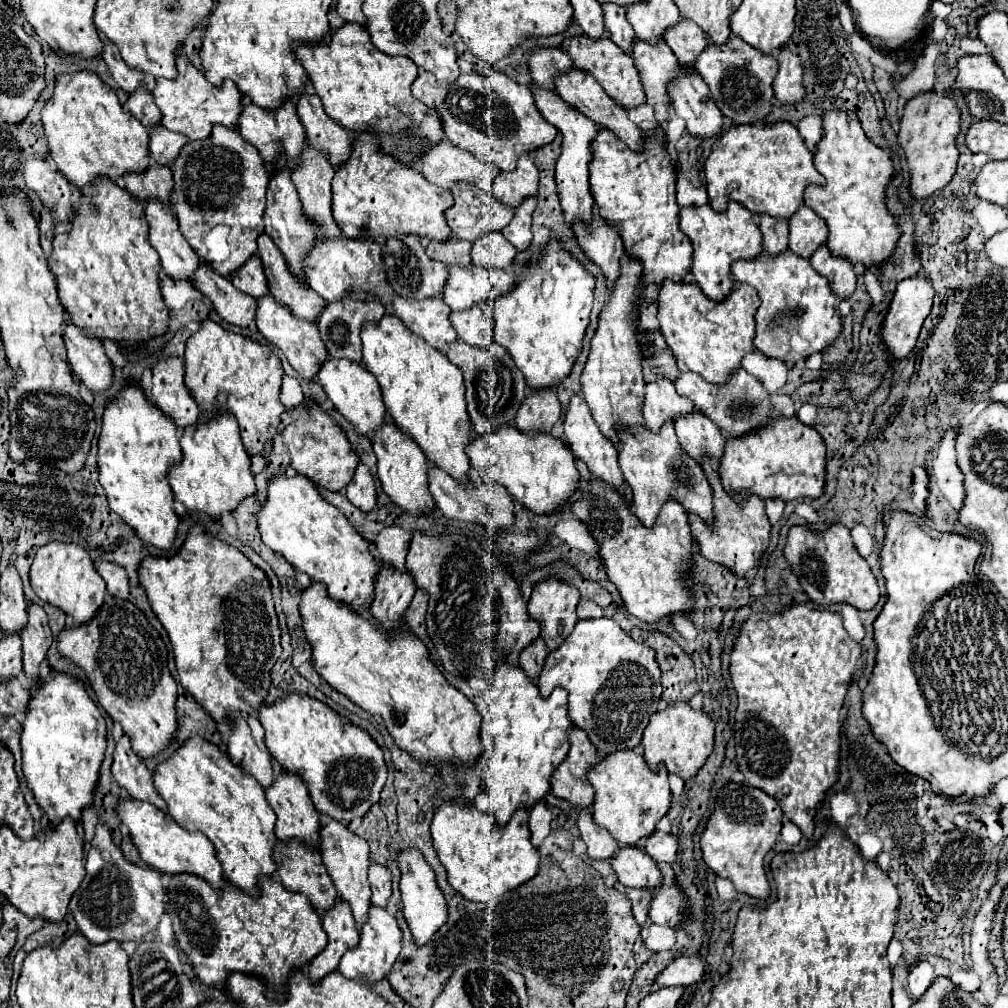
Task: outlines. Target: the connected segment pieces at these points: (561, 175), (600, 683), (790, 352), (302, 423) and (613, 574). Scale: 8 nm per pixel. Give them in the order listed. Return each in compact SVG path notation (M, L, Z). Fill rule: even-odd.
M530 82L530 90L534 94L534 102L536 102L536 108L540 110L540 114L550 124L554 124L562 134L562 154L556 162L556 186L558 186L558 196L560 196L560 204L562 204L566 222L572 224L572 220L576 216L588 218L588 214L592 214L592 204L594 204L594 198L590 194L590 182L588 182L588 162L592 160L588 142L592 142L592 134L596 134L596 130L600 130L600 128L596 122L592 122L580 110L576 110L574 106L564 102L556 92L546 90L536 82Z
M602 616L578 620L572 634L546 656L538 678L538 688L544 696L548 696L556 686L568 690L568 716L572 724L588 732L590 742L598 750L598 758L604 758L604 754L610 754L612 750L636 748L640 744L644 726L648 724L648 718L656 712L658 700L662 696L662 686L660 670L654 656L654 648L646 646L644 642L636 642L612 618Z
M784 250L776 256L772 254L760 254L750 260L736 260L732 262L732 274L738 282L746 282L758 290L760 296L760 308L756 312L756 338L754 346L764 354L772 358L780 358L784 362L800 362L806 360L812 352L822 352L826 346L830 346L840 330L840 312L838 312L838 296L830 288L828 278L818 274L808 258L802 258L798 254L792 254L792 250Z
M308 396L302 400L302 404L290 410L290 416L292 422L282 430L282 442L288 446L292 460L290 466L298 474L308 476L318 486L324 486L328 490L342 490L352 480L352 474L360 462L344 430L314 398Z
M590 474L590 478L580 480L580 484L586 486L588 496L578 498L570 504L572 514L584 522L584 526L596 540L606 576L618 588L626 610L646 622L660 618L670 620L670 614L674 612L690 612L694 606L686 590L684 574L688 572L692 562L692 536L684 506L668 498L662 504L654 526L646 528L630 510L630 504L624 500L624 496L608 486L608 482Z

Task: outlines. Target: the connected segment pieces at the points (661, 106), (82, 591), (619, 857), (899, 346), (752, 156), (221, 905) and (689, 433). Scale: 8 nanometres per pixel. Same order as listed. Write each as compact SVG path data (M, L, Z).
M634 38L632 56L642 78L646 98L654 106L656 120L660 124L666 124L670 120L670 98L666 94L666 84L670 78L676 76L678 60L672 54L670 46L664 42L664 38L658 38L658 42L654 44L642 38Z
M48 542L38 548L32 570L32 590L36 596L44 602L50 602L52 606L58 606L66 614L74 618L74 622L88 622L92 614L96 614L98 606L104 602L104 580L94 568L94 562L86 548L80 544L70 544L70 542Z
M624 846L610 858L618 882L632 888L652 888L660 884L660 870L640 846Z
M912 276L912 278L906 278L904 282L898 284L894 298L890 302L890 308L888 308L888 312L882 320L882 326L880 326L880 340L886 346L888 356L892 360L902 360L914 348L916 338L922 328L922 322L930 314L932 298L934 298L934 288L932 288L930 280L926 280L926 278Z
M790 122L774 124L736 124L718 138L704 162L706 188L714 210L724 210L726 200L736 200L752 214L768 212L774 218L788 220L802 206L802 192L808 182L820 182L812 152L800 132Z
M174 874L166 890L168 912L178 946L190 958L200 982L220 986L224 976L234 970L260 974L272 986L272 998L276 998L292 966L306 966L312 956L324 950L328 936L304 894L286 890L272 876L260 876L258 888L260 894L250 896L232 882L214 890L196 874Z
M694 410L684 416L676 416L676 436L680 446L700 462L702 456L710 456L714 464L718 464L726 436L722 430L700 410Z

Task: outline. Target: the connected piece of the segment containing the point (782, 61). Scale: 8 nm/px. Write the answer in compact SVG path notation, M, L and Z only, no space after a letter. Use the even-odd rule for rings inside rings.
M790 44L778 50L778 74L774 78L774 98L782 104L796 104L804 98L802 88L802 62Z

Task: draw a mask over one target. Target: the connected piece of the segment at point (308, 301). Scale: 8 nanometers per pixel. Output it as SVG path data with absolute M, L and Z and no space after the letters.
M260 234L258 238L258 256L262 258L272 296L286 304L298 318L312 322L322 312L324 298L306 286L302 278L296 278L296 274L290 272L284 254L280 254L268 234Z

